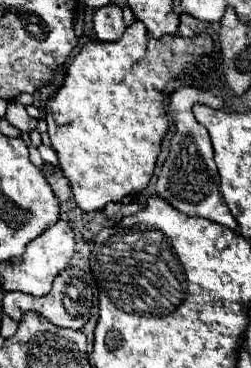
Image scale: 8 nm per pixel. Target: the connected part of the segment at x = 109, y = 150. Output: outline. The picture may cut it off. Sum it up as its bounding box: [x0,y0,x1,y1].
[45,21,215,211]

